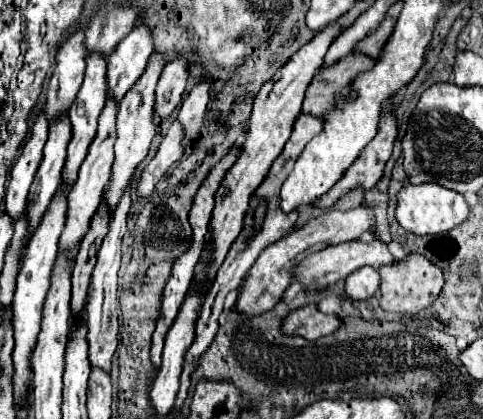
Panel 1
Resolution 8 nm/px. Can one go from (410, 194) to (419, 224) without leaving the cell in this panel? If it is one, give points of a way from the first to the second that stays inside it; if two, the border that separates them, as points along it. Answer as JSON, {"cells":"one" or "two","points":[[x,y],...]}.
{"cells":"one","points":[[419,223]]}

